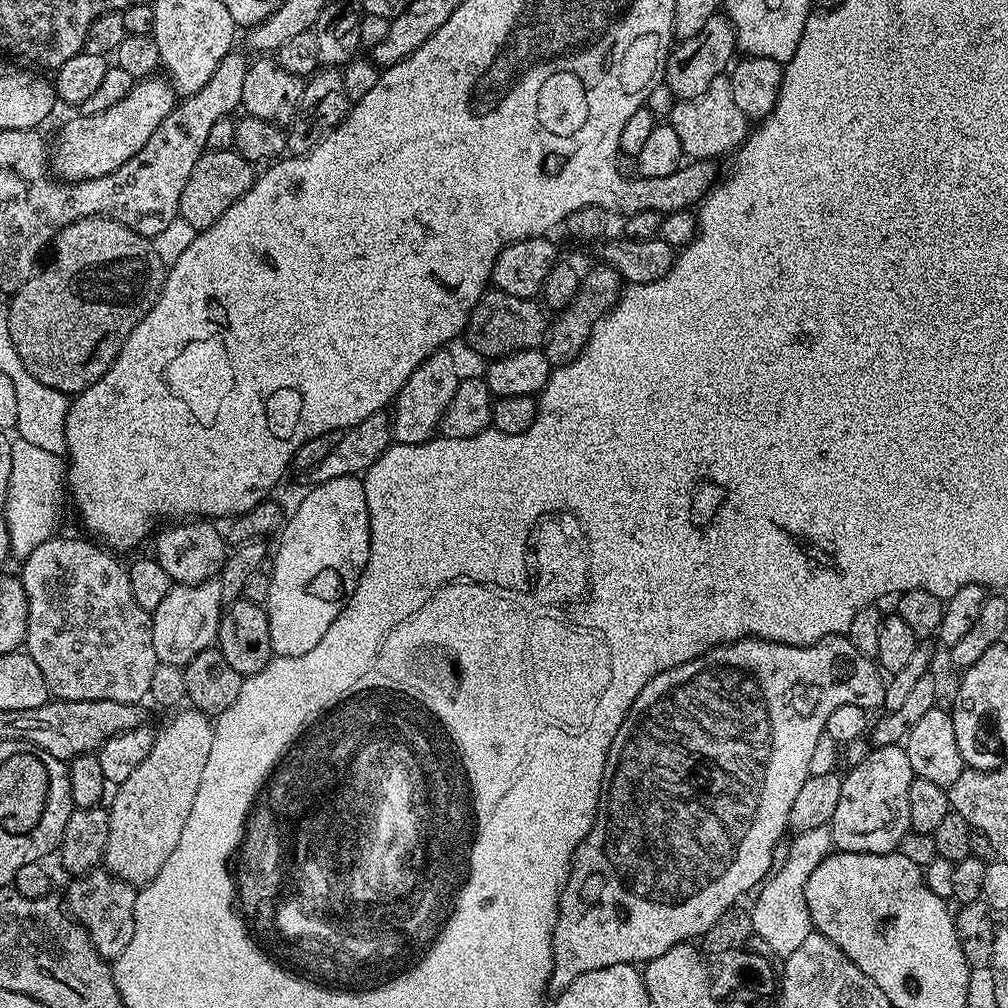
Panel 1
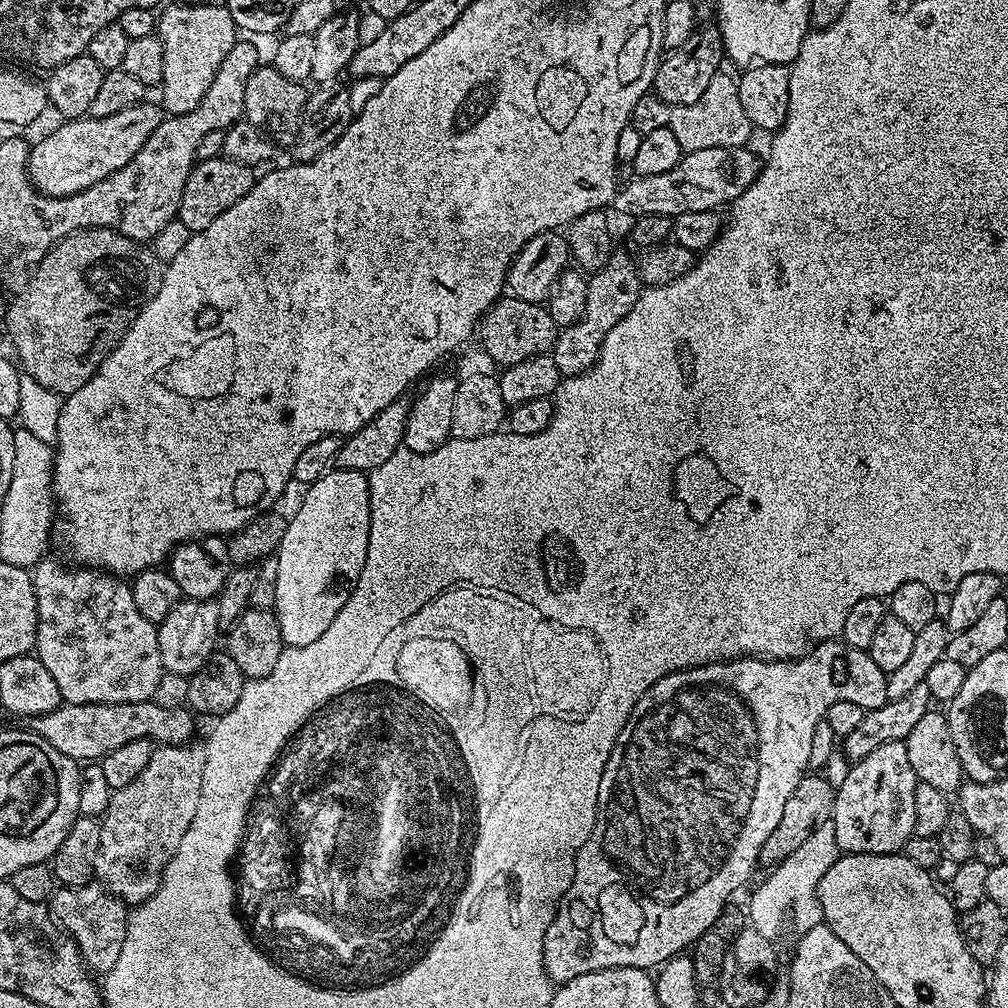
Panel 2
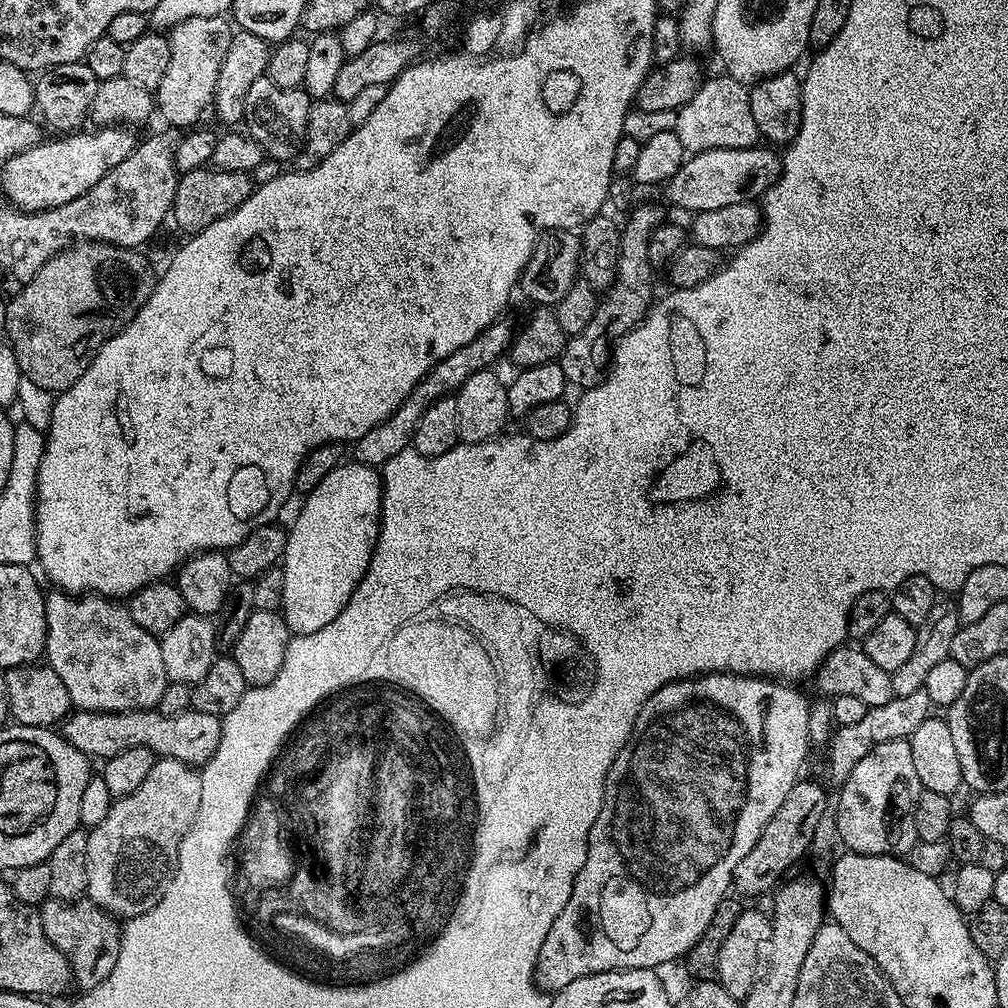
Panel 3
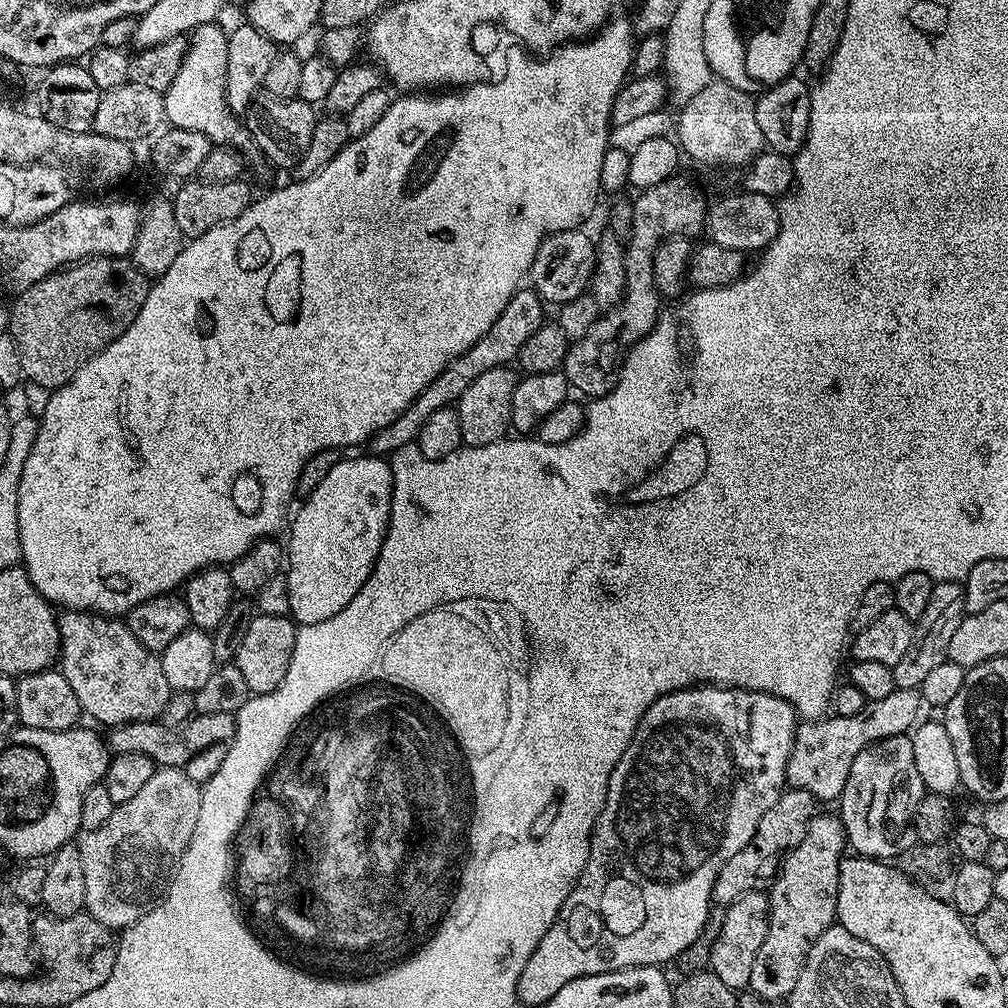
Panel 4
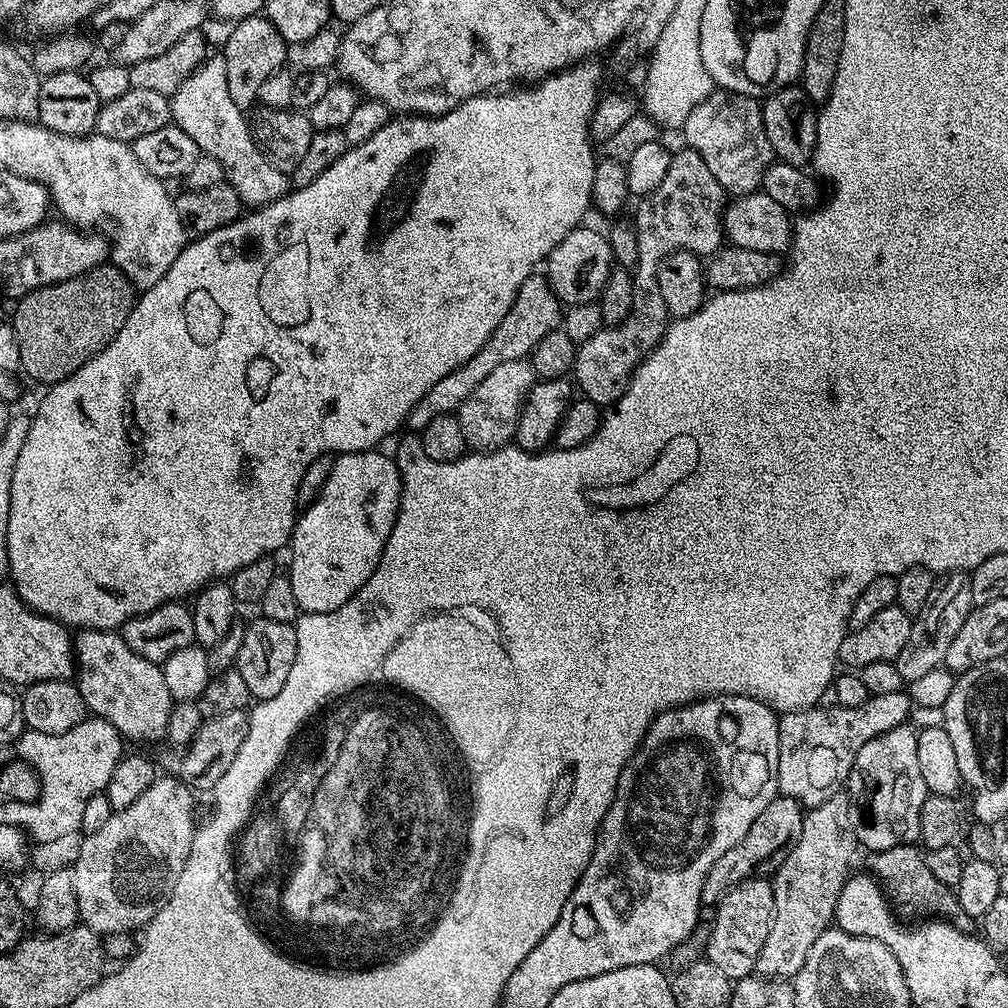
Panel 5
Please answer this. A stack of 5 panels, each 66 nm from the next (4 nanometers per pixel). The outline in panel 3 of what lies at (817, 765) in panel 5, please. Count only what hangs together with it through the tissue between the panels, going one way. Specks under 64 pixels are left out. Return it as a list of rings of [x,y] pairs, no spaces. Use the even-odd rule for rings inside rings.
[[[923,688],[914,690],[914,694],[893,696],[890,702],[886,702],[886,706],[869,708],[868,713],[862,717],[862,722],[837,727],[826,745],[829,774],[836,779],[836,782],[843,782],[850,774],[850,770],[854,770],[854,766],[858,766],[858,762],[862,762],[862,758],[866,758],[866,754],[874,750],[874,746],[882,742],[907,740],[912,736],[914,730],[918,730],[918,726],[922,726],[922,722],[928,720],[932,707],[932,700],[928,697],[927,690]]]

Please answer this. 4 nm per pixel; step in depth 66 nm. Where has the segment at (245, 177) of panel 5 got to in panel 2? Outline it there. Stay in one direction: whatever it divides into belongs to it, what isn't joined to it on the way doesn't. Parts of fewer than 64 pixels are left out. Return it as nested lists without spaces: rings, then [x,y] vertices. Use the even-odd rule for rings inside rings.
[[[223,3],[172,4],[166,8],[158,16],[158,35],[162,42],[162,83],[158,91],[164,95],[163,111],[177,116],[194,110],[202,94],[210,90],[222,58],[230,54],[230,46],[237,42],[238,29]]]

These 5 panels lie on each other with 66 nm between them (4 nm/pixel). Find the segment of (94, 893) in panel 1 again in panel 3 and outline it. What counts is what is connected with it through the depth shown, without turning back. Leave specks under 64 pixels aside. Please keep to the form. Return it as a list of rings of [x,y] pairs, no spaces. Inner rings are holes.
[[[49,898],[39,906],[38,911],[46,938],[50,938],[53,946],[68,958],[75,987],[87,990],[100,985],[118,963],[121,921],[87,898],[71,902]]]

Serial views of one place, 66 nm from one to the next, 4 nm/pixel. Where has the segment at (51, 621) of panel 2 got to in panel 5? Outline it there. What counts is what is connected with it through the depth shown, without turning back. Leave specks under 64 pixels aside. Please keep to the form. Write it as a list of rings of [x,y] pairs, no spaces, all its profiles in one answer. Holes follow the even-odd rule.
[[[86,628],[74,636],[76,670],[74,683],[80,689],[92,716],[102,718],[120,731],[125,741],[161,740],[168,734],[173,698],[159,664],[134,654],[119,631]]]

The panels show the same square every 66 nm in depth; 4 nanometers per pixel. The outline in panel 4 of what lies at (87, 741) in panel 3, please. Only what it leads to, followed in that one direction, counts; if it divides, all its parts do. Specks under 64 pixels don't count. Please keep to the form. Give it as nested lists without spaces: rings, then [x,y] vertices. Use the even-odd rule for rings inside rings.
[[[199,714],[192,717],[181,728],[168,728],[165,724],[156,720],[131,720],[129,724],[117,724],[107,733],[106,743],[113,753],[122,754],[146,754],[146,758],[153,760],[157,766],[165,768],[177,768],[186,774],[186,778],[197,782],[208,780],[216,773],[218,766],[226,758],[230,746],[236,737],[236,718],[233,714]]]

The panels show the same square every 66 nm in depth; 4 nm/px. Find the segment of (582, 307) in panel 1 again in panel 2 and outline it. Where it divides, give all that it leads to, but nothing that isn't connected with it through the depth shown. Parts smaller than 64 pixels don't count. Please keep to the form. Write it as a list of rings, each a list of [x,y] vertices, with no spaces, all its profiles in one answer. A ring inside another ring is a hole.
[[[620,250],[613,251],[606,266],[591,273],[587,281],[585,312],[573,325],[559,329],[556,345],[552,347],[550,353],[554,358],[554,366],[558,366],[561,377],[583,376],[596,363],[606,334],[610,334],[610,330],[614,330],[614,326],[618,326],[618,322],[622,322],[622,318],[630,314],[634,302],[638,302],[642,291],[637,261],[633,257],[631,260]]]

